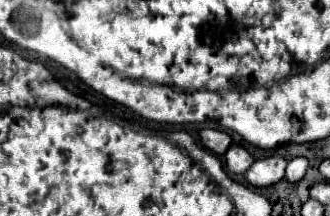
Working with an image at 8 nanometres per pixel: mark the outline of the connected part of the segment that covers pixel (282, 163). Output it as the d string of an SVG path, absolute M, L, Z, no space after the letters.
M279 155L255 159L255 163L245 171L245 179L253 187L269 187L285 177L287 161Z

